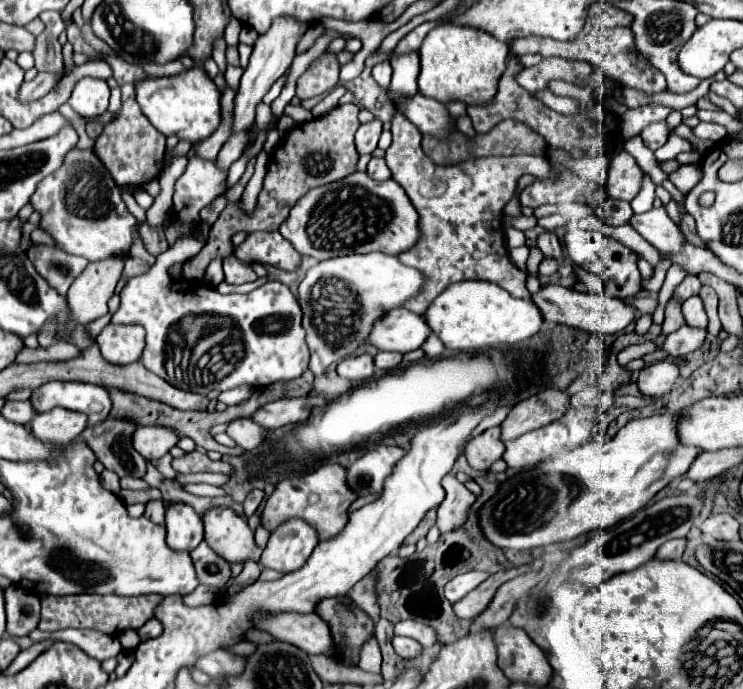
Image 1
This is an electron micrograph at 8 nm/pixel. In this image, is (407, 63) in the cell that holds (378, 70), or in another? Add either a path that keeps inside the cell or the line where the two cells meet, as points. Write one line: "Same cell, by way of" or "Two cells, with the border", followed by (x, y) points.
Two cells, with the border (387, 90), (392, 79), (392, 67), (389, 62)

